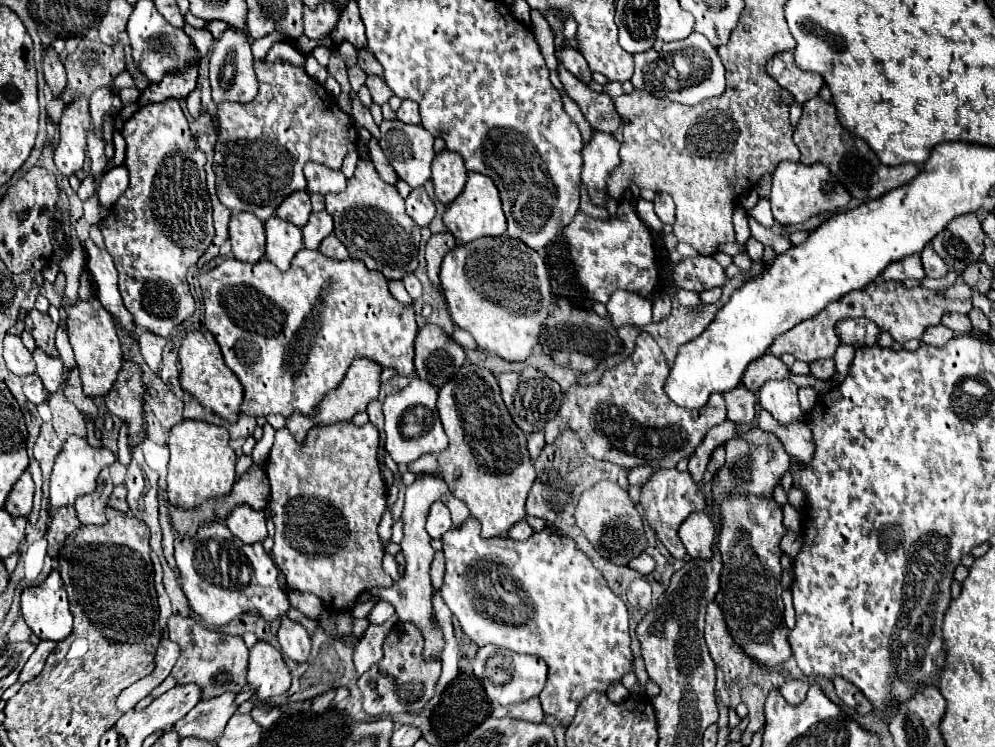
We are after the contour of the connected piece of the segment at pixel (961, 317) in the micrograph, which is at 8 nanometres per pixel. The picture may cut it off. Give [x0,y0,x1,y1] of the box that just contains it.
[941,314,973,334]

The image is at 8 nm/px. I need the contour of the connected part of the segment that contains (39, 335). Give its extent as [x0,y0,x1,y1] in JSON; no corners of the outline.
[25,308,59,358]

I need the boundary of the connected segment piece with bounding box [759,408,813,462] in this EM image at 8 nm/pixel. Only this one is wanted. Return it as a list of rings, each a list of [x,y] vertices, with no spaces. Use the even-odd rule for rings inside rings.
[[[761,408],[759,428],[765,430],[765,432],[773,432],[775,436],[779,436],[779,440],[785,446],[787,454],[795,456],[797,460],[807,462],[813,456],[813,436],[811,436],[811,430],[805,424],[795,422],[795,424],[785,426],[785,424],[777,422],[771,416],[771,412],[765,412],[765,408]]]

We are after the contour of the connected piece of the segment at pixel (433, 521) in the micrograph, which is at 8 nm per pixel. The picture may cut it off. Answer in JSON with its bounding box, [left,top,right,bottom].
[427,502,451,538]

